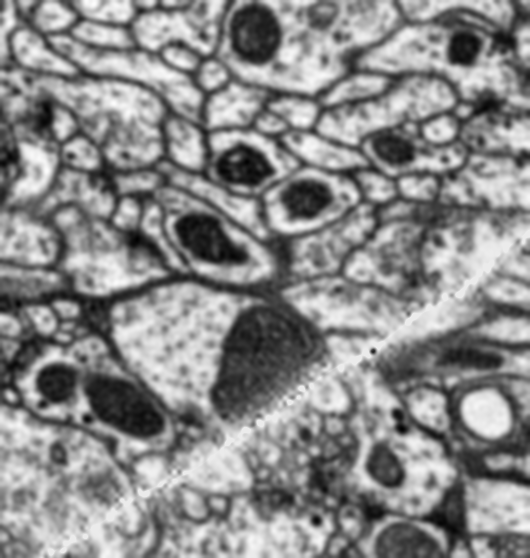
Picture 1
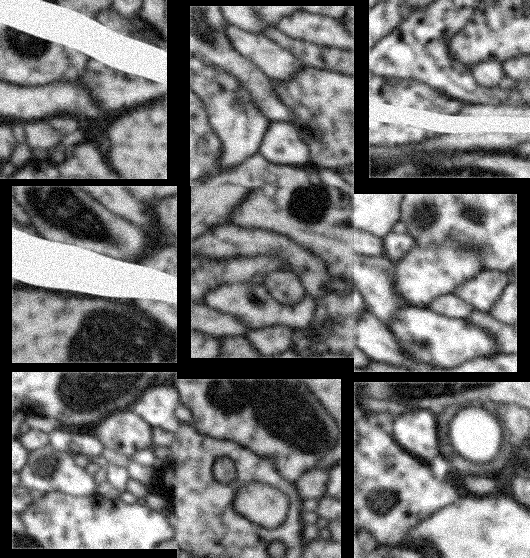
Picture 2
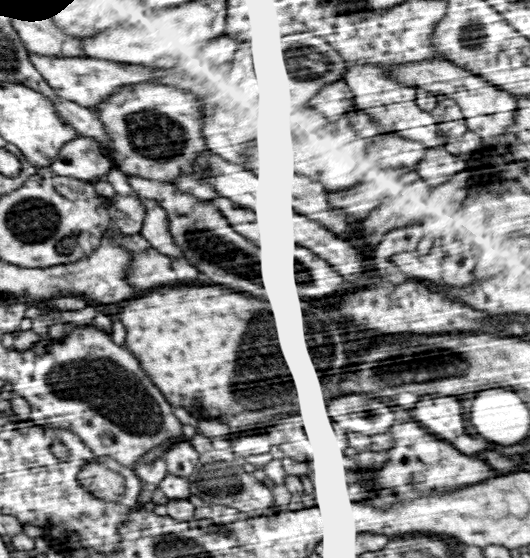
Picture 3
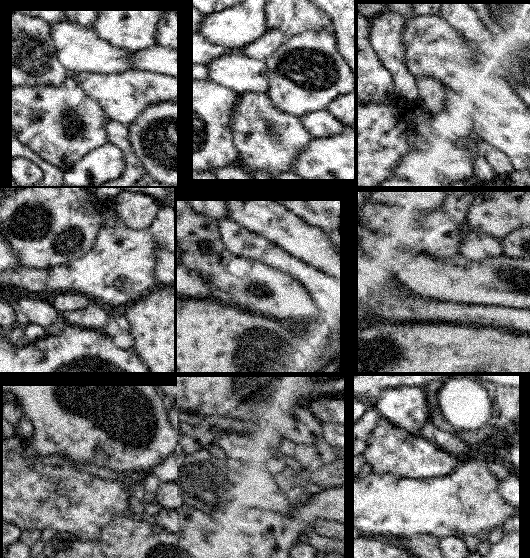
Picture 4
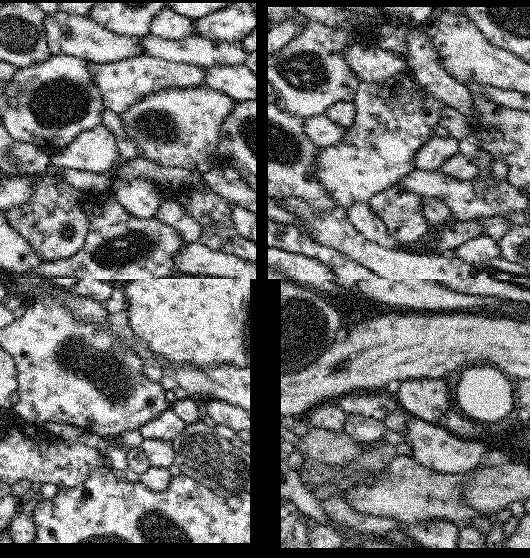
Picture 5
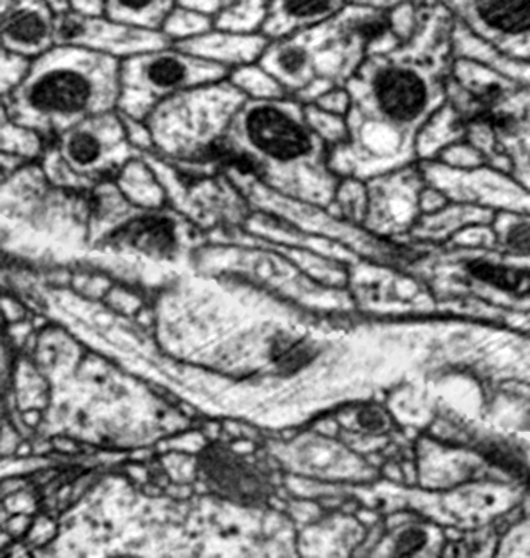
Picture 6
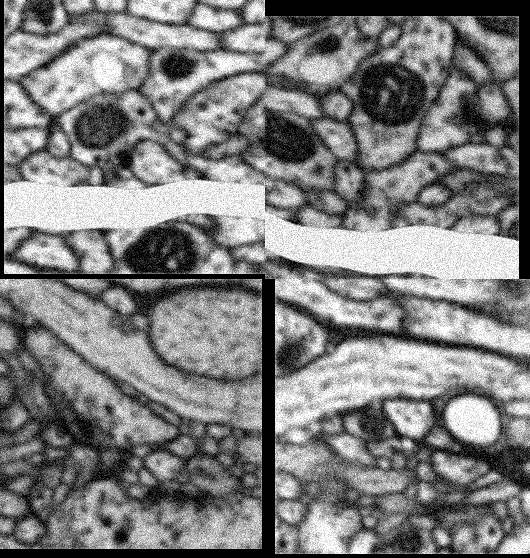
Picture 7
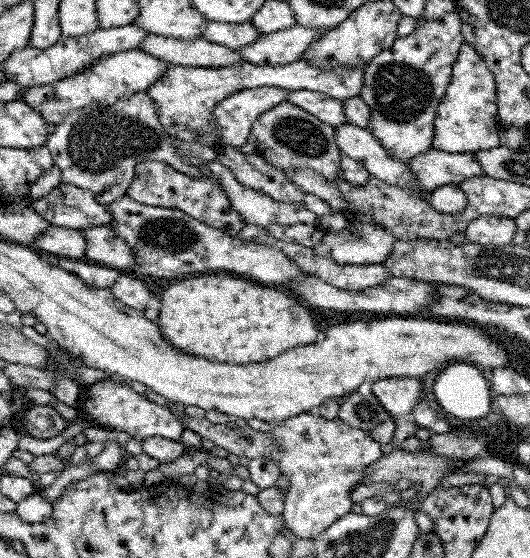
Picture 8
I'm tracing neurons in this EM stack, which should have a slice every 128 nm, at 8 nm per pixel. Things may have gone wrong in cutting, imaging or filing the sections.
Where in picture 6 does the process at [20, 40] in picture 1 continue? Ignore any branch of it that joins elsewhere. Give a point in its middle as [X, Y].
[147, 79]

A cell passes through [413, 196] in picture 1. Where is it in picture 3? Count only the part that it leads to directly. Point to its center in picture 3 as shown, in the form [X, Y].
[438, 167]

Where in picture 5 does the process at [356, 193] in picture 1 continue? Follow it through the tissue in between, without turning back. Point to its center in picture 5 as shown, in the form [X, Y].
[470, 200]

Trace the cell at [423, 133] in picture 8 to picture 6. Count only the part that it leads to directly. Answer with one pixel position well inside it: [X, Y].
[392, 96]

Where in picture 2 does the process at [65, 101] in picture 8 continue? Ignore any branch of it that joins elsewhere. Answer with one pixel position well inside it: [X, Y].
[231, 111]

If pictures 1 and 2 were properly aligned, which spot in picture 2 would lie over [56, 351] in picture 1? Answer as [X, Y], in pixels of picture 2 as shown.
[49, 173]

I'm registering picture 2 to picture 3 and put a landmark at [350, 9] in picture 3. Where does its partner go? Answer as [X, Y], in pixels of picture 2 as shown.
[506, 200]

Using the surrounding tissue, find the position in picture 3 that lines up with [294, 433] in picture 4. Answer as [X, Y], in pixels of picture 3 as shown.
[298, 445]

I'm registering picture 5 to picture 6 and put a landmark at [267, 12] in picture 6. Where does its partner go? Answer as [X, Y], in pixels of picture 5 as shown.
[277, 22]

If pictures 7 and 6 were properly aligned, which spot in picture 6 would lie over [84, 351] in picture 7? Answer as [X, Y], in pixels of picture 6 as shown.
[95, 354]

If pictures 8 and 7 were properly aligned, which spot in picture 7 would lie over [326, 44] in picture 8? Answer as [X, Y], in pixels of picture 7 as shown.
[315, 49]

